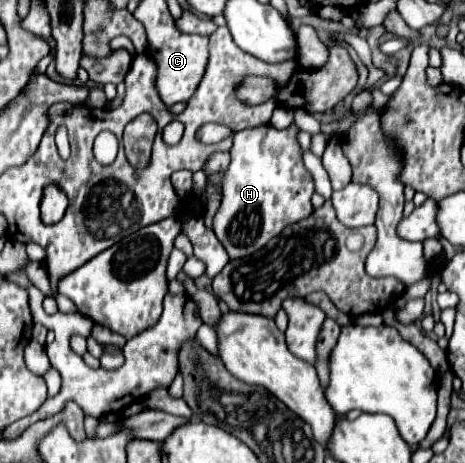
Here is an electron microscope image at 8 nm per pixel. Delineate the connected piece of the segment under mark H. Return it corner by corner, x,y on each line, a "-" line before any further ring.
259,125
233,133
233,147
229,151
231,163
225,169
223,181
223,199
213,223
213,231
231,259
257,253
287,225
313,213
311,197
315,193
315,181
303,165
297,133
297,125
281,131
273,125

